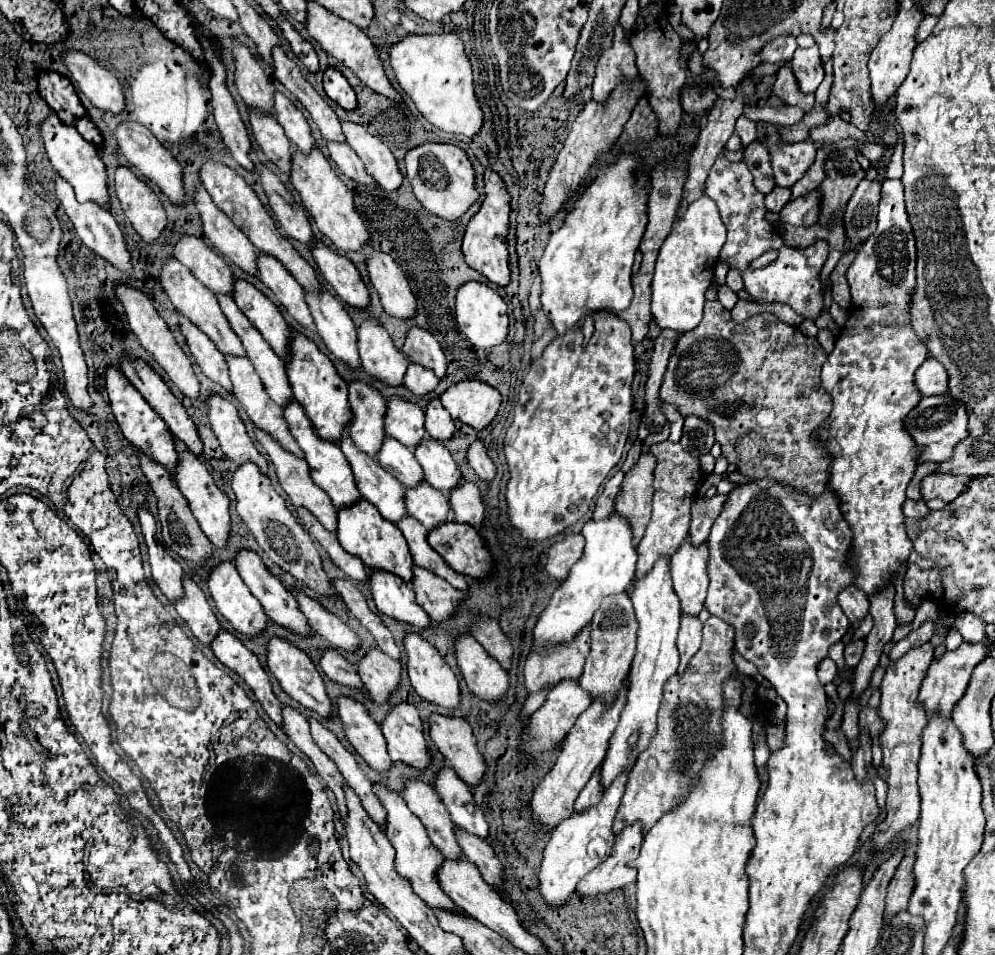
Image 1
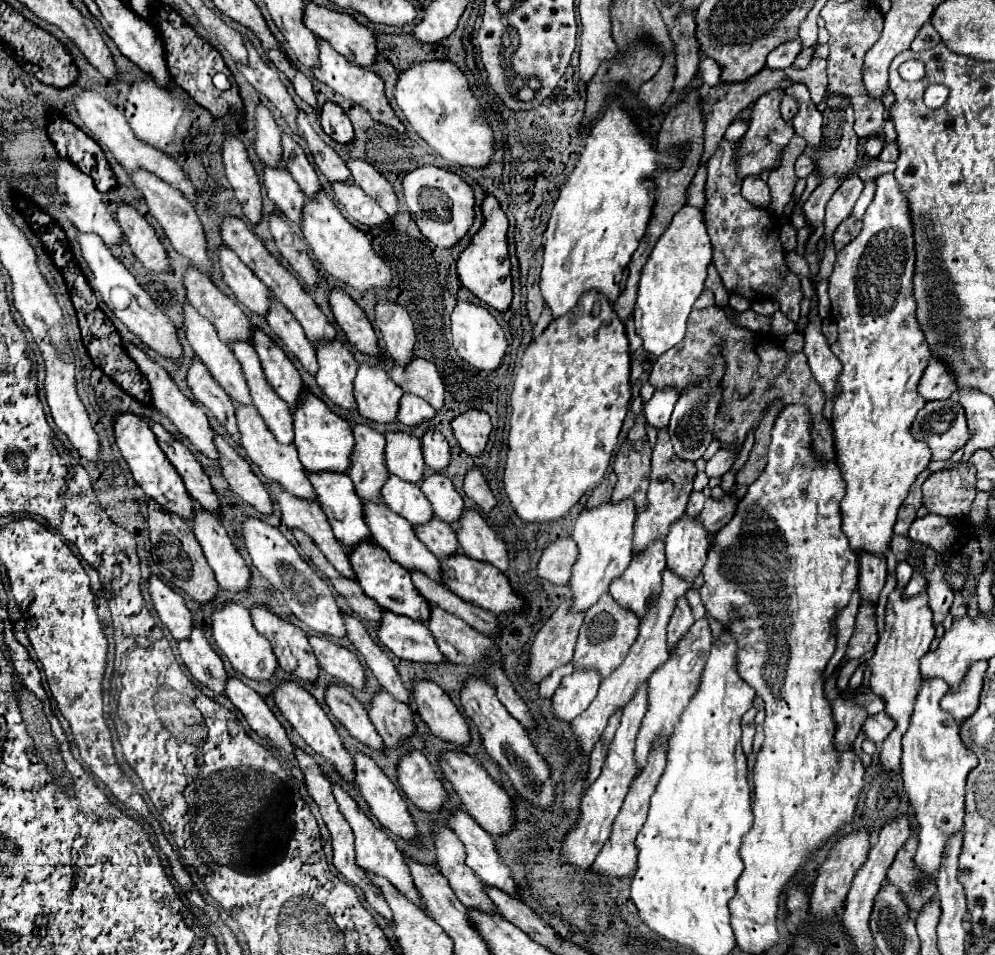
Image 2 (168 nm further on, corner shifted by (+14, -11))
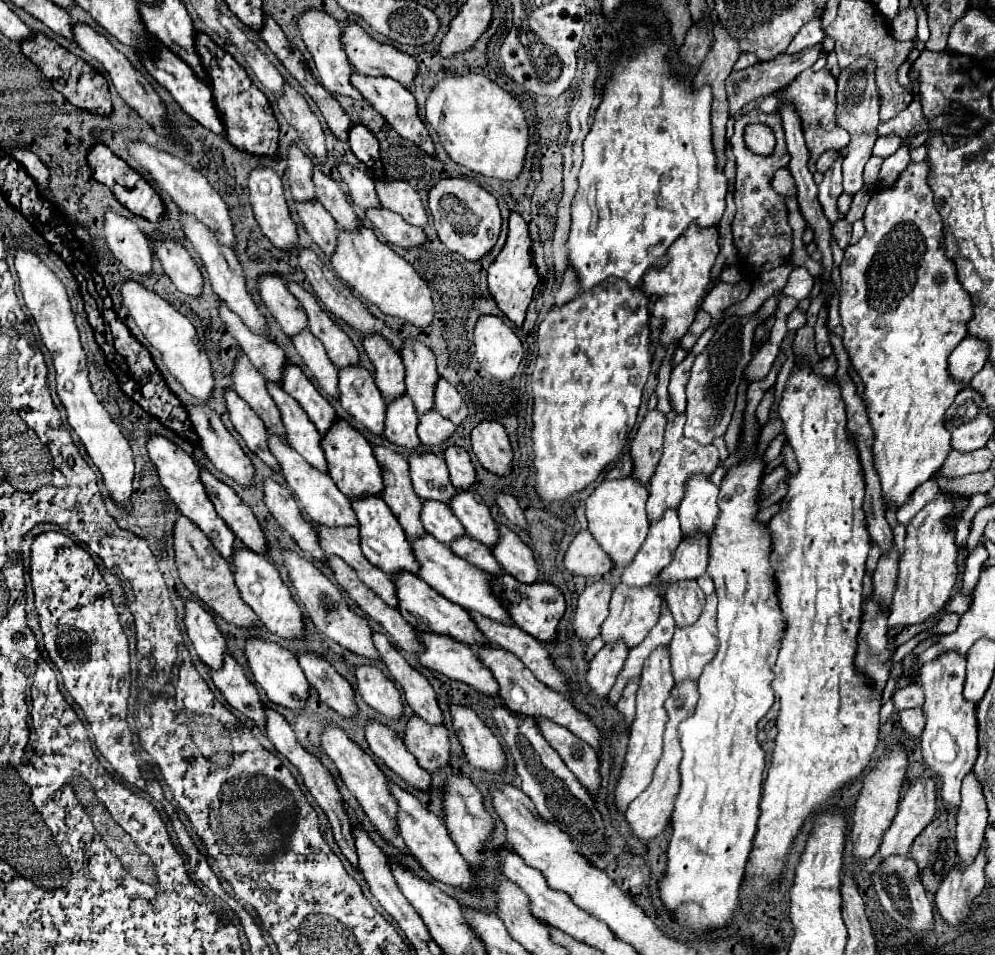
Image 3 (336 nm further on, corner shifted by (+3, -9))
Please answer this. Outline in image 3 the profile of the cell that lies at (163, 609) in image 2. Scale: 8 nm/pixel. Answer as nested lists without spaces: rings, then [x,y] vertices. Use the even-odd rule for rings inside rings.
[[[195,601],[185,603],[185,627],[201,661],[209,669],[221,669],[227,655],[227,641],[215,625],[213,615]]]

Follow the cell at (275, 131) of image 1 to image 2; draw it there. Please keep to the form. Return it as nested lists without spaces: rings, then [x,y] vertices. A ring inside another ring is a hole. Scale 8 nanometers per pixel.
[[[264,165],[264,187],[274,205],[296,225],[300,225],[300,211],[304,203],[304,193],[298,183],[292,179],[290,171],[284,165],[268,167]]]

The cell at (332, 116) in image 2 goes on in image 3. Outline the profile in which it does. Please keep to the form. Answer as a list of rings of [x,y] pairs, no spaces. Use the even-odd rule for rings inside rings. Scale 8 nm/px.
[[[363,125],[351,127],[349,145],[351,145],[351,151],[355,153],[355,157],[373,171],[373,177],[379,177],[379,179],[385,177],[381,157],[379,157],[379,141],[371,131],[367,131]]]

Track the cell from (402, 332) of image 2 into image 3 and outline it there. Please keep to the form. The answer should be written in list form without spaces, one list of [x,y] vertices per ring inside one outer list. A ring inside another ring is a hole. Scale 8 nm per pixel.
[[[405,339],[405,349],[401,351],[405,365],[405,385],[407,395],[413,399],[413,405],[419,415],[433,411],[433,393],[435,381],[439,379],[435,367],[435,355],[421,341]]]

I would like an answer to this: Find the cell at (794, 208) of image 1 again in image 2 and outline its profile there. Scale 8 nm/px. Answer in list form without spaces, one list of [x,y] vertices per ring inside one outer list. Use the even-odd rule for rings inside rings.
[[[830,177],[830,179],[824,179],[808,197],[808,201],[802,205],[802,211],[804,211],[804,217],[806,217],[806,223],[810,227],[818,227],[824,219],[824,207],[828,203],[828,199],[834,195],[834,191],[840,187],[840,179],[836,177]]]

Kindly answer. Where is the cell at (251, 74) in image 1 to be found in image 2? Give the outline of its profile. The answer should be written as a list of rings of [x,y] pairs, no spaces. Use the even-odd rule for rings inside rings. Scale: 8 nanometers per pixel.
[[[260,103],[256,105],[254,113],[254,151],[262,159],[262,163],[268,163],[270,167],[276,167],[276,163],[282,163],[280,157],[280,133],[282,129],[276,125],[272,113]]]

